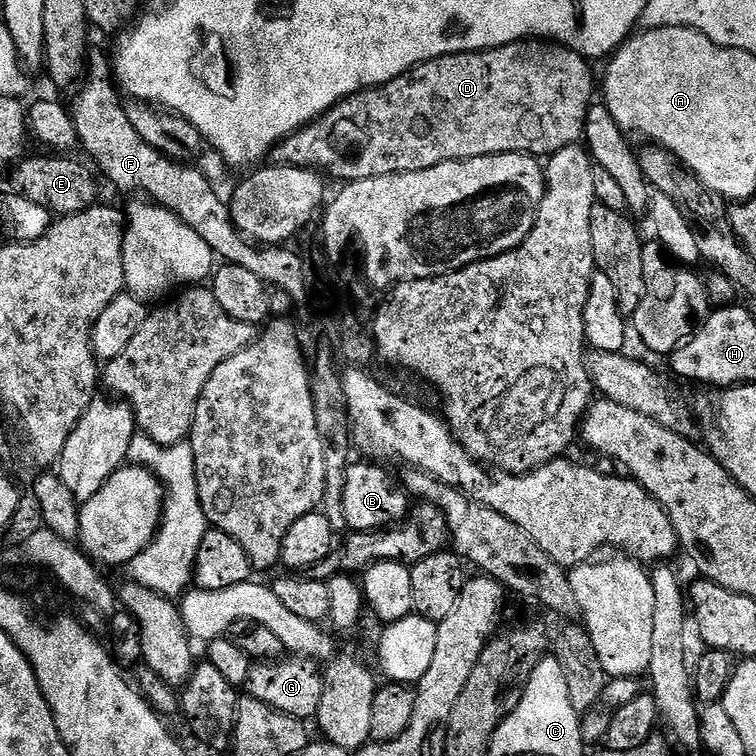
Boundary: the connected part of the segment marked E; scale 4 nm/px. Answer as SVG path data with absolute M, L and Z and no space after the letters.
M68 154L44 155L48 156L30 157L31 155L29 155L15 165L16 173L13 174L12 180L16 183L14 188L17 193L30 202L44 207L46 211L57 217L75 216L76 213L85 212L97 203L97 173L87 163L85 163L86 165L79 164L78 161L71 160L73 157Z

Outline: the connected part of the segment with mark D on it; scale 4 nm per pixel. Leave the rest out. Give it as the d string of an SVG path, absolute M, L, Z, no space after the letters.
M516 40L501 48L487 48L481 52L459 52L453 56L443 56L437 60L427 60L411 68L404 75L394 78L390 82L380 84L377 88L367 88L364 92L356 92L347 96L345 100L326 110L312 123L297 132L285 136L270 153L273 164L289 164L295 168L311 168L321 173L333 176L339 182L351 182L362 178L382 178L390 174L402 174L414 170L430 170L430 166L438 166L442 162L451 160L469 160L479 156L493 156L494 154L510 154L522 152L537 158L547 158L554 155L571 144L580 144L584 135L584 123L588 120L588 110L594 103L592 97L592 68L583 56L579 56L574 50L564 47L562 44L554 44L547 40Z

